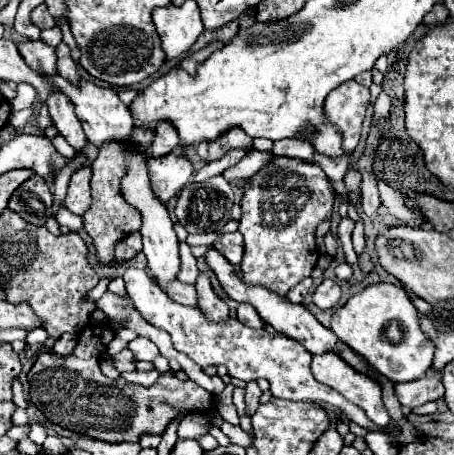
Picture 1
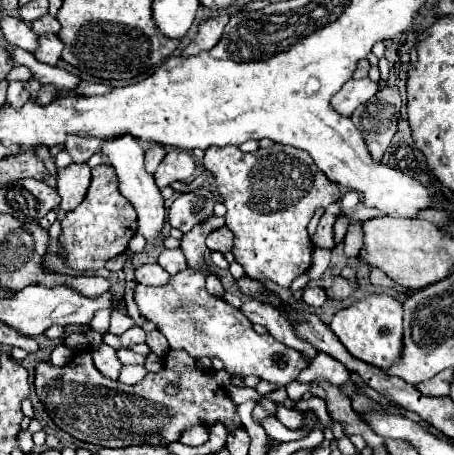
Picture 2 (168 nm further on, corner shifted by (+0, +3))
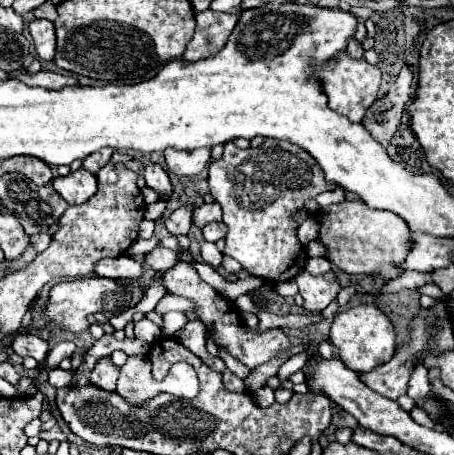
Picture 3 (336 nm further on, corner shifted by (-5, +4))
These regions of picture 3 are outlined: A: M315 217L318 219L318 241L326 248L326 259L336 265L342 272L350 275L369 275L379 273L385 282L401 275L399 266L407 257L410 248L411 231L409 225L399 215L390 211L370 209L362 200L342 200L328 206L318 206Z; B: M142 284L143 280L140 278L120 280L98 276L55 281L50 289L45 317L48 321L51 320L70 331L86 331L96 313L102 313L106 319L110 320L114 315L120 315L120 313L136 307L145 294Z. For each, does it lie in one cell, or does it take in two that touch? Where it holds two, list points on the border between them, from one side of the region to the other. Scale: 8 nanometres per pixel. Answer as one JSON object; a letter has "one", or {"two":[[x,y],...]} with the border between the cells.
{"A":"one","B":"one"}

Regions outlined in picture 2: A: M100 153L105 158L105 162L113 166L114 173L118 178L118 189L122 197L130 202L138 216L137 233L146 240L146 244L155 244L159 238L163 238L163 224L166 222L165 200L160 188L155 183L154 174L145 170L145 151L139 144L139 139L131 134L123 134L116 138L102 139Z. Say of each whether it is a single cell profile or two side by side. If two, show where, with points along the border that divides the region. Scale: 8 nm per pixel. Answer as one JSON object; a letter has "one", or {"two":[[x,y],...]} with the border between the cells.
{"A":"one"}

